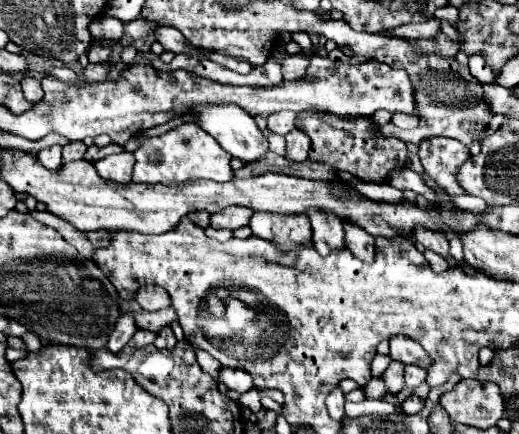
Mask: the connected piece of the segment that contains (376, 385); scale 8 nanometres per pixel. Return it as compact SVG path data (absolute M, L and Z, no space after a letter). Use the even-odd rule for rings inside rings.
M371 377L371 381L363 387L363 393L365 393L365 399L383 399L389 395L381 377Z

